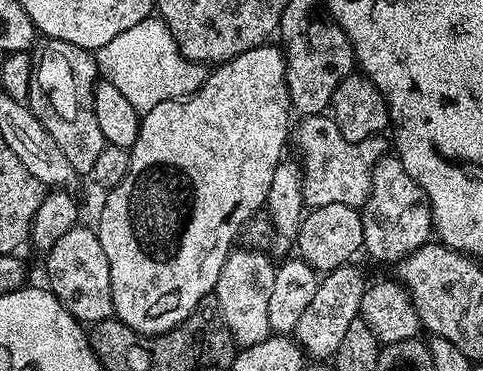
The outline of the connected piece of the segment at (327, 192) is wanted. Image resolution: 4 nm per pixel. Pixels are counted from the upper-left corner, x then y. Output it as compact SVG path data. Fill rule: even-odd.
M325 113L311 114L301 119L302 123L296 126L296 142L298 138L298 150L306 157L304 161L304 181L302 183L302 195L306 201L307 207L313 208L323 206L324 204L344 204L361 208L365 206L370 189L372 188L372 172L374 165L380 161L387 153L388 142L385 137L375 136L365 138L359 142L349 142L344 140L344 136L340 132L340 128L336 128L333 117L327 116Z

